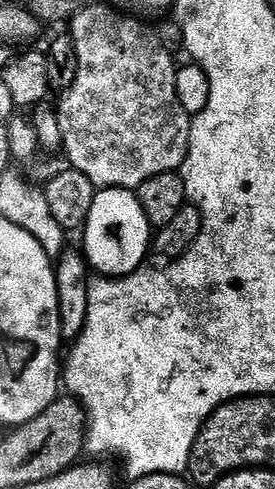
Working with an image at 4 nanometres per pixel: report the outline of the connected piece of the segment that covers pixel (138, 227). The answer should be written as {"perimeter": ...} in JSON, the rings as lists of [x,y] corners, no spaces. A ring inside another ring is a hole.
{"perimeter":[[[108,187],[94,192],[92,207],[88,209],[85,227],[81,228],[82,247],[86,250],[86,259],[98,270],[97,274],[102,277],[121,277],[133,275],[143,266],[142,263],[152,249],[152,228],[146,220],[142,206],[138,201],[137,194],[133,190],[124,187]]]}

